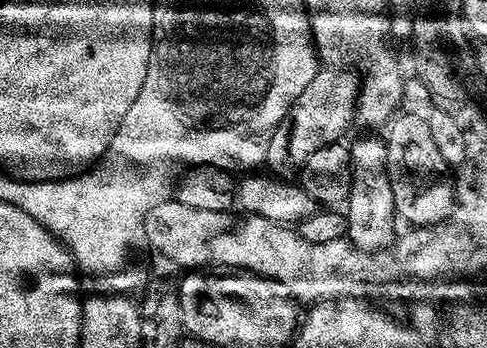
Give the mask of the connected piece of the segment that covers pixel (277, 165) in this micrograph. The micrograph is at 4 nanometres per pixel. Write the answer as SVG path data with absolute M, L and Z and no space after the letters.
M320 68L313 76L313 80L309 80L305 92L301 92L301 96L297 96L297 100L289 108L287 117L281 120L281 124L273 132L273 140L269 140L266 169L275 176L294 175L302 170L305 160L309 160L309 156L313 156L313 152L317 152L317 148L325 148L329 144L340 141L344 137L342 134L350 128L351 122L353 126L356 121L360 89L361 78L354 69Z

